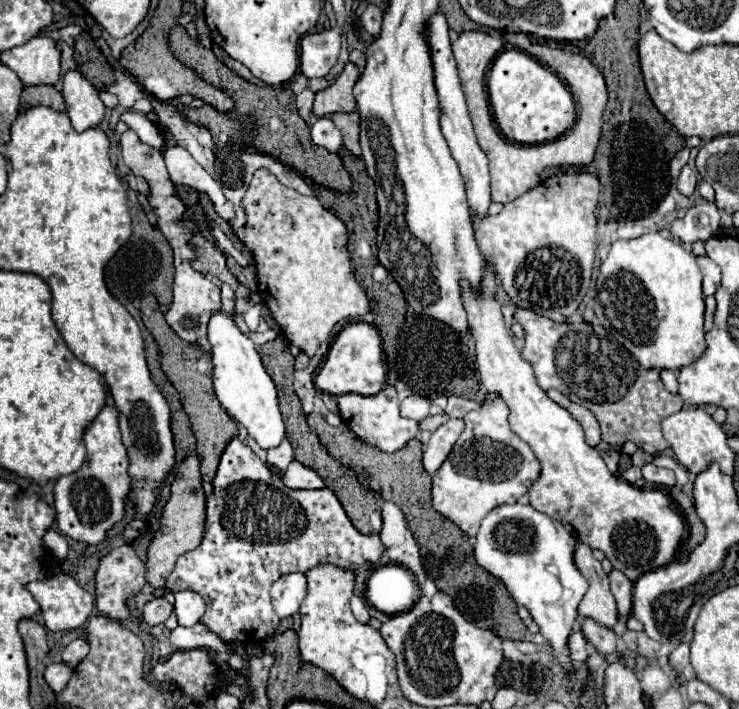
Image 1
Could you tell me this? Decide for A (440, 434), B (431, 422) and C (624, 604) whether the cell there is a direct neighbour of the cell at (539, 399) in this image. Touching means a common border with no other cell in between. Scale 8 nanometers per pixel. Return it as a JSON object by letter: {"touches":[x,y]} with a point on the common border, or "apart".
{"A":"apart","B":"apart","C":{"touches":[624,574]}}

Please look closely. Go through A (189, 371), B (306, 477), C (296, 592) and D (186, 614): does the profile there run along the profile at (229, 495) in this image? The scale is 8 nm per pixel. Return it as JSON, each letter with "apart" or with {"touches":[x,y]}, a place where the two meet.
{"A":{"touches":[220,457]},"B":{"touches":[300,488]},"C":{"touches":[271,588]},"D":{"touches":[198,595]}}

